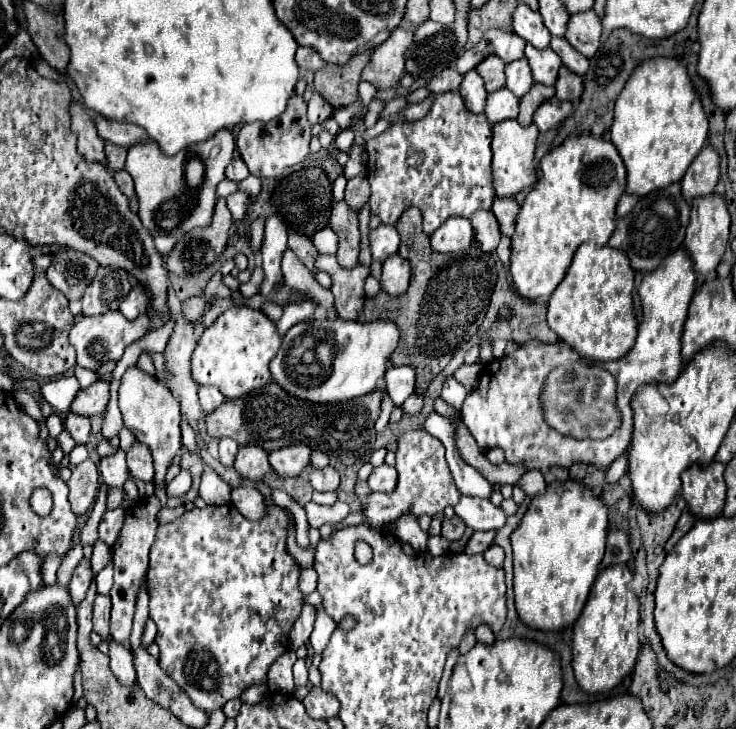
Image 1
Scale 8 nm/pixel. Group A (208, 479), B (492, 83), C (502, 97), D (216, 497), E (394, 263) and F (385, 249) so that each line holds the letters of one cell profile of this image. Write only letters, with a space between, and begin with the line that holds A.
A D
B
C
E
F

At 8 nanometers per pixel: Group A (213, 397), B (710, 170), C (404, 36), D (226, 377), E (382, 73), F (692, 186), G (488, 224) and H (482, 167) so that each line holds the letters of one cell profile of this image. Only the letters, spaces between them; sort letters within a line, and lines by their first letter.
A
B F
C E
D
G
H

